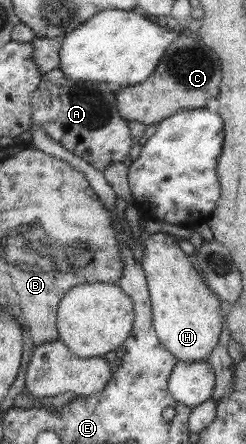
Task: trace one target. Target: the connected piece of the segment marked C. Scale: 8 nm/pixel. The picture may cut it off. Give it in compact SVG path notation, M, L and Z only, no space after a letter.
M182 34L167 47L157 63L157 69L141 83L119 89L115 93L117 109L121 118L140 121L146 126L179 111L205 107L208 100L217 98L222 79L221 62L216 53L201 41L197 43L188 34Z

